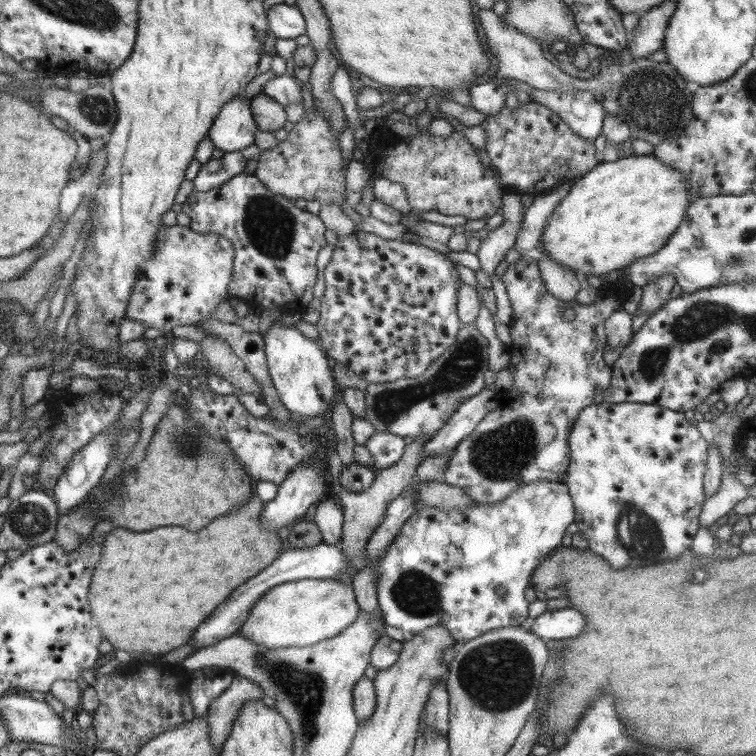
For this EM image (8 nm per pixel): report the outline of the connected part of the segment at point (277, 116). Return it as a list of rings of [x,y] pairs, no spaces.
[[[259,92],[250,99],[258,130],[273,133],[285,124],[285,110],[278,101]]]

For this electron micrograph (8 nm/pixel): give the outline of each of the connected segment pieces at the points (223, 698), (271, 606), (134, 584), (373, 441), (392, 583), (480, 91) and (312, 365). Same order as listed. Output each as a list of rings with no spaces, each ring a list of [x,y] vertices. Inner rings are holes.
[[[234,675],[229,686],[211,701],[205,718],[208,720],[209,742],[217,750],[218,755],[243,705],[261,698],[263,698],[262,688],[259,688],[259,685],[247,680],[247,677]]]
[[[295,580],[272,586],[251,605],[236,634],[265,648],[307,647],[337,636],[354,622],[360,608],[350,582]]]
[[[257,496],[239,507],[239,512],[231,512],[207,524],[199,532],[187,532],[185,528],[155,528],[149,532],[129,532],[125,528],[115,528],[102,540],[103,556],[95,565],[95,576],[91,576],[90,612],[95,612],[95,624],[103,628],[103,638],[116,650],[147,652],[143,658],[165,655],[173,648],[189,640],[189,634],[199,622],[203,622],[211,610],[221,604],[239,584],[258,574],[265,566],[273,563],[285,549],[283,535],[265,531],[261,512],[263,501]]]
[[[374,432],[364,443],[374,457],[374,465],[377,469],[384,469],[395,462],[404,451],[408,440],[389,432]]]
[[[535,481],[529,484],[522,484],[518,487],[518,490],[512,492],[507,499],[500,500],[495,504],[480,504],[474,503],[473,506],[457,512],[456,510],[450,510],[449,512],[443,512],[430,506],[419,507],[415,513],[409,517],[399,528],[399,533],[391,541],[391,544],[387,547],[387,550],[374,562],[374,573],[376,574],[377,581],[377,600],[380,610],[381,618],[385,625],[397,628],[403,632],[406,637],[420,633],[427,627],[433,625],[439,625],[447,629],[450,635],[454,638],[454,642],[467,642],[468,640],[478,638],[486,632],[495,631],[499,628],[513,628],[514,626],[520,626],[523,620],[527,620],[527,600],[523,597],[523,590],[530,586],[530,576],[534,571],[535,566],[539,564],[542,558],[546,558],[559,546],[563,534],[565,534],[565,528],[573,522],[573,498],[570,496],[568,486],[563,483],[551,482],[551,481]],[[497,586],[503,586],[506,593],[503,596],[495,594],[495,588]]]
[[[503,79],[472,85],[469,92],[469,106],[477,112],[493,116],[504,105],[504,94],[513,92],[503,85]]]
[[[278,320],[262,334],[264,357],[273,388],[281,404],[294,416],[304,421],[309,416],[323,414],[333,401],[333,378],[325,354],[317,344],[305,338],[294,326],[279,326]]]

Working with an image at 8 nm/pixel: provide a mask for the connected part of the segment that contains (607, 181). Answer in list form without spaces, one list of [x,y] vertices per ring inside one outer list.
[[[630,154],[616,161],[602,161],[582,178],[576,179],[552,210],[543,227],[538,251],[545,251],[551,261],[574,273],[608,280],[617,270],[661,250],[682,222],[691,200],[682,173],[663,164],[652,154]]]

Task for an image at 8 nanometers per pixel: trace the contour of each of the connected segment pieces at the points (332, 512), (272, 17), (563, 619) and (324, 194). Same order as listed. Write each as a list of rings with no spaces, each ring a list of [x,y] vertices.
[[[332,496],[317,502],[312,522],[320,532],[323,543],[339,544],[342,536],[342,509]]]
[[[278,3],[267,10],[270,31],[276,39],[291,40],[306,31],[302,13],[293,5]]]
[[[567,606],[539,614],[532,620],[528,630],[541,640],[565,640],[579,635],[584,624],[582,613]]]
[[[313,107],[307,115],[303,113],[286,139],[259,153],[252,175],[258,177],[272,193],[286,196],[289,200],[301,198],[317,200],[320,205],[335,203],[340,206],[343,196],[345,198],[344,180],[348,162],[339,156],[337,136],[330,131],[330,124]]]

